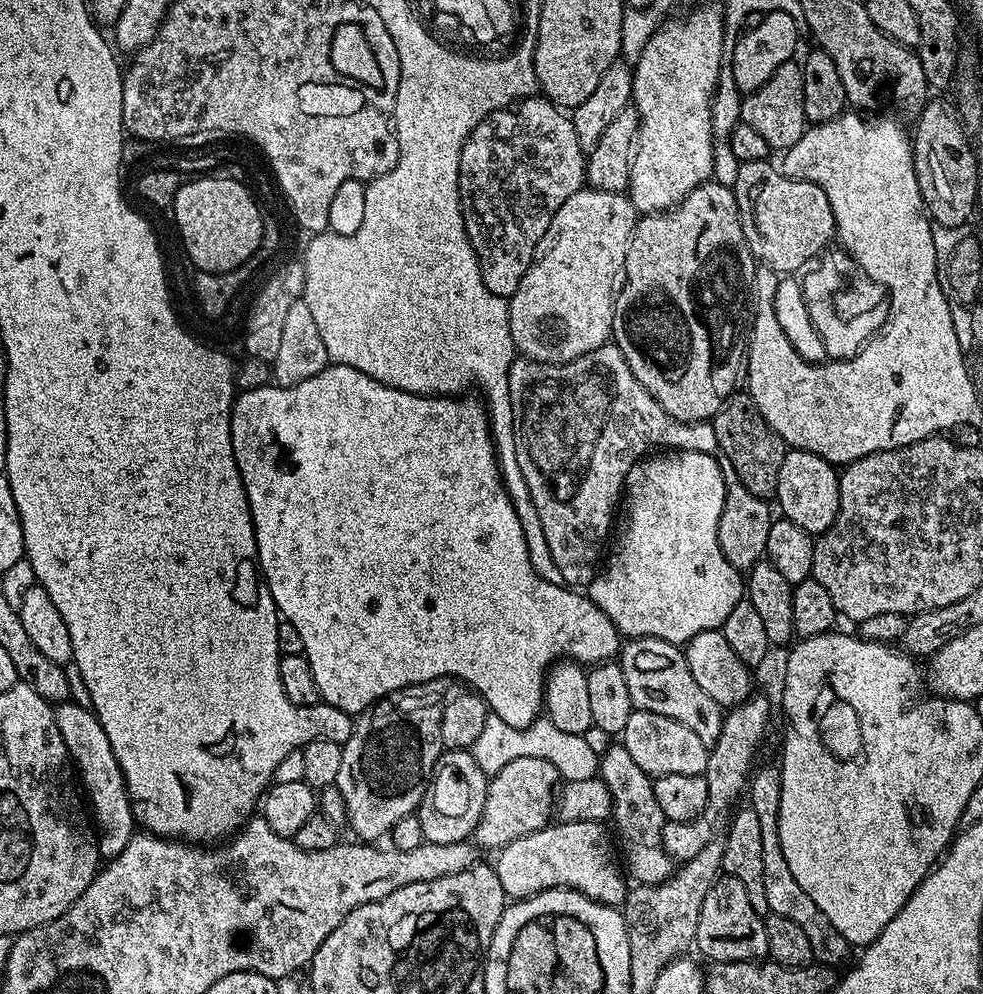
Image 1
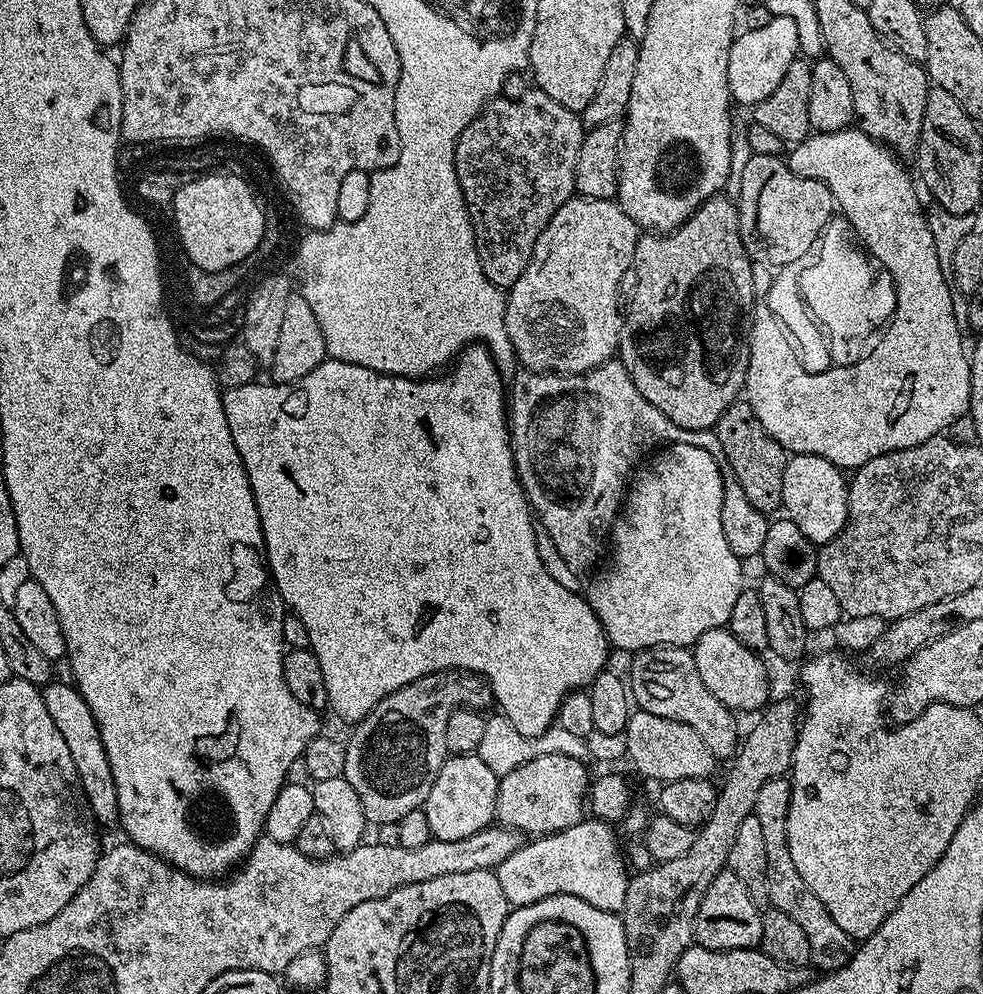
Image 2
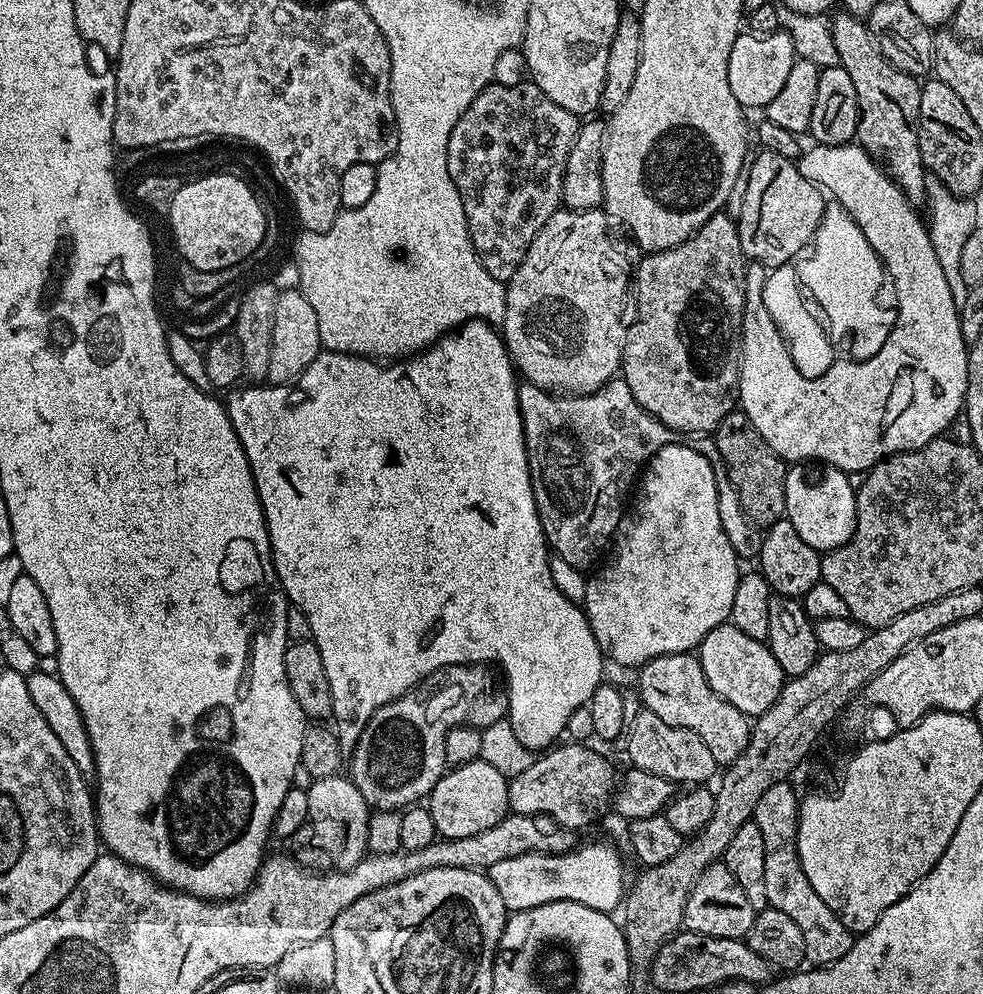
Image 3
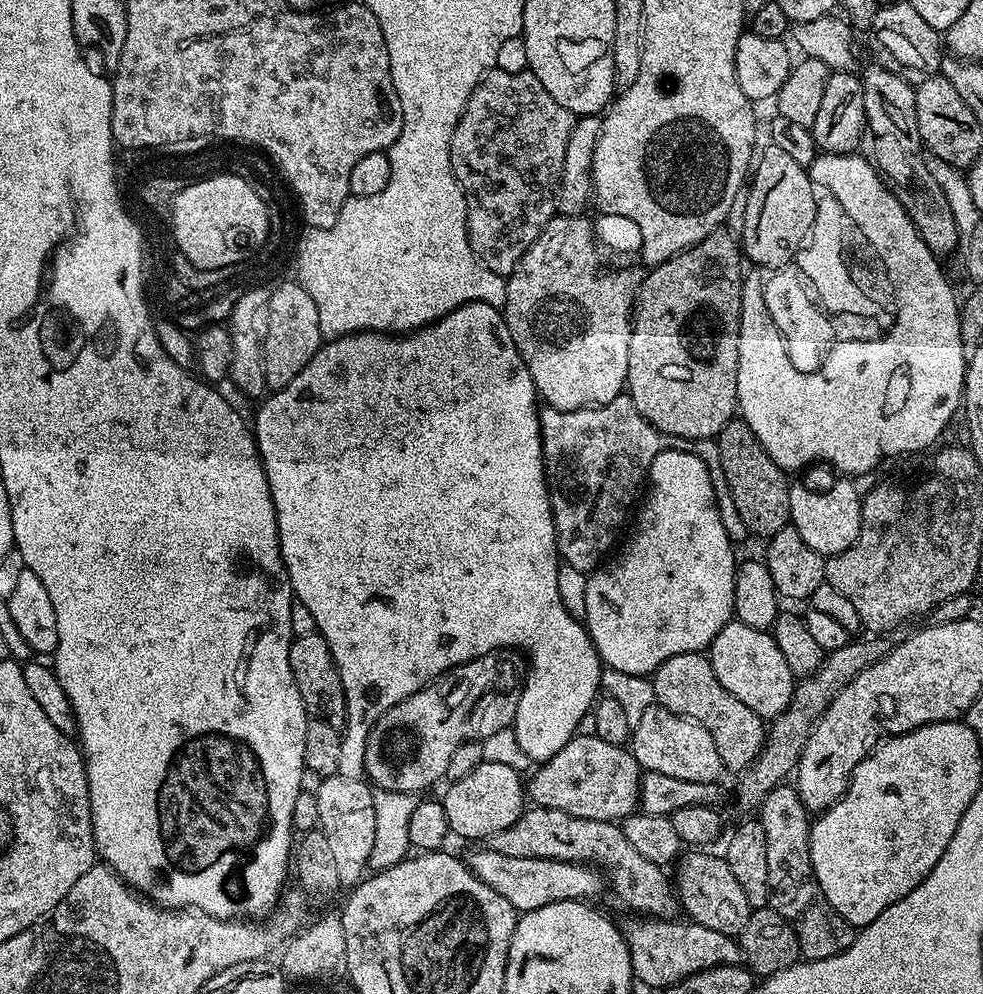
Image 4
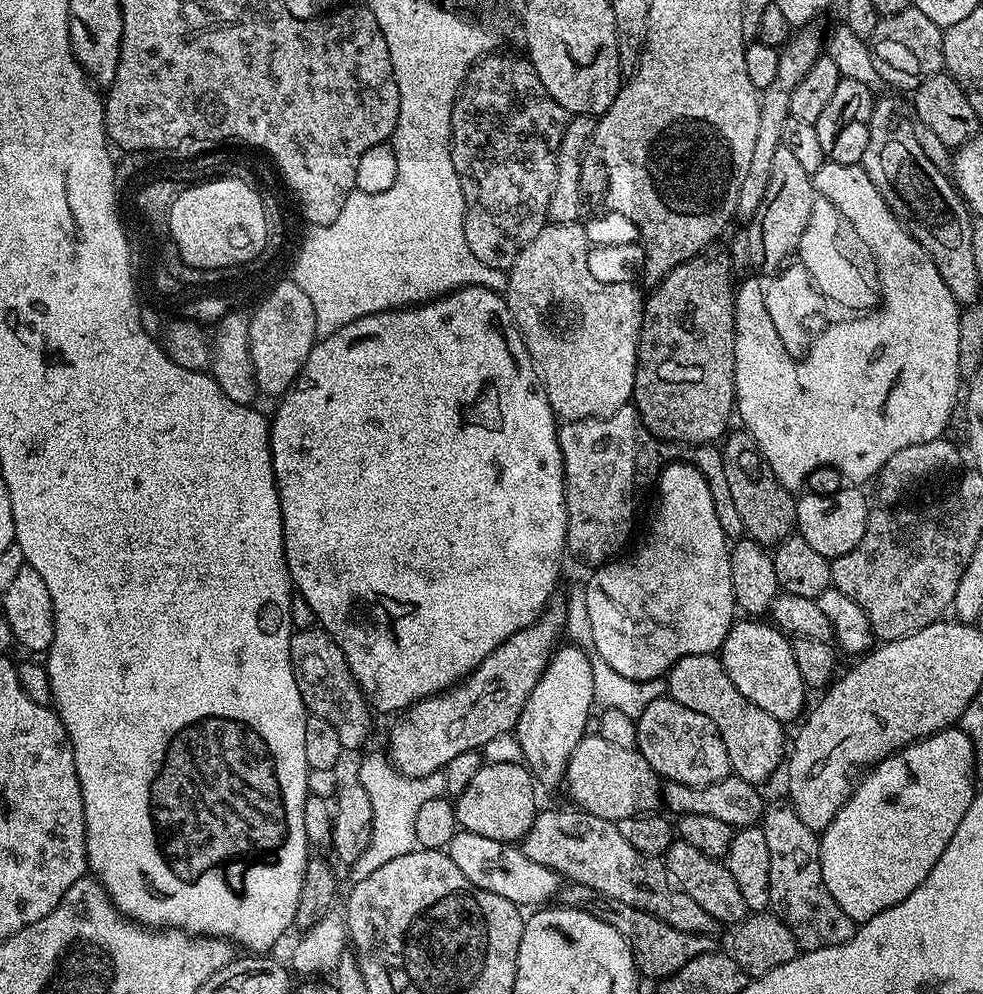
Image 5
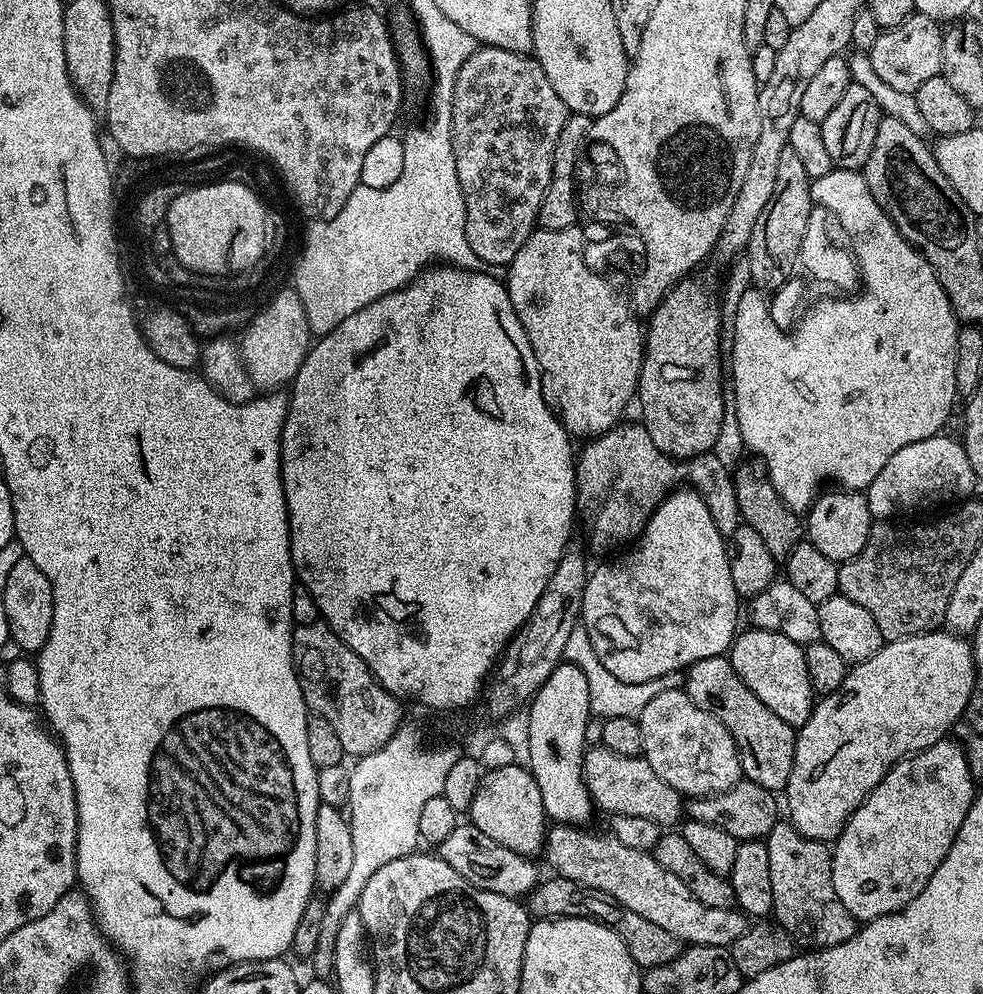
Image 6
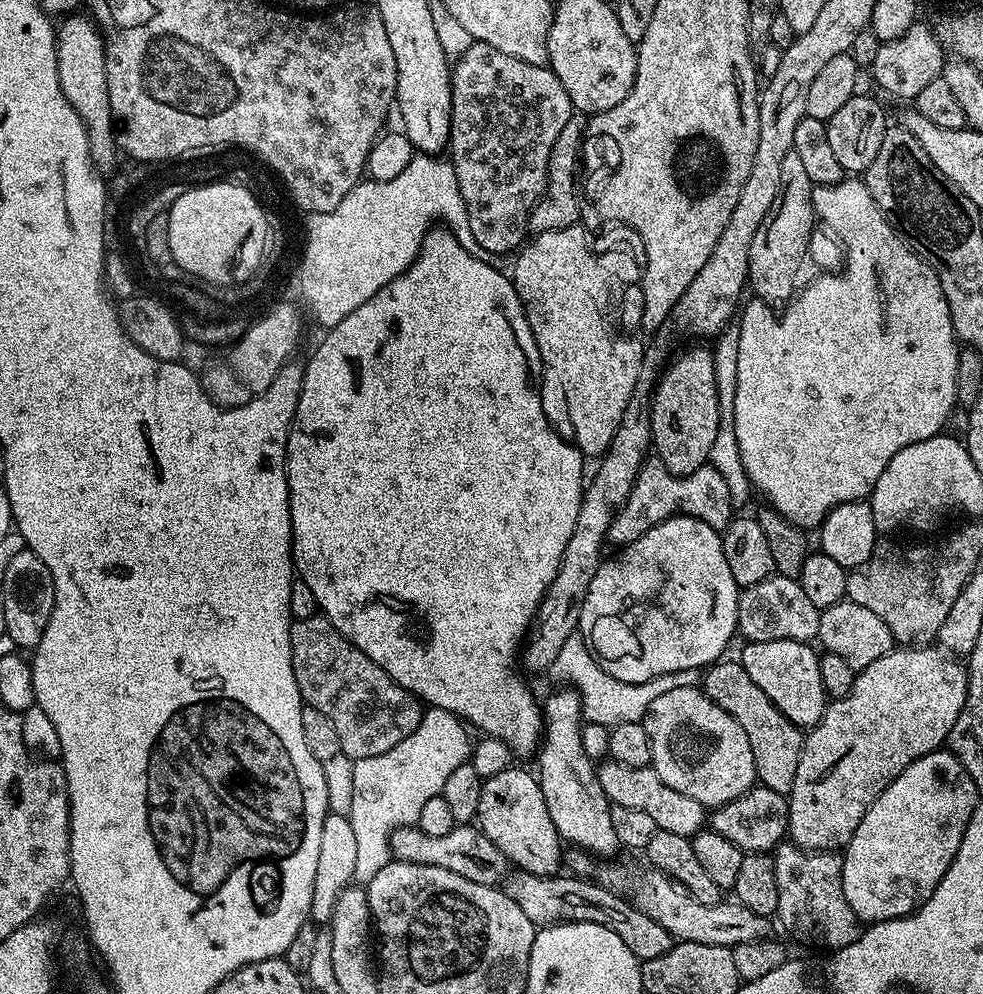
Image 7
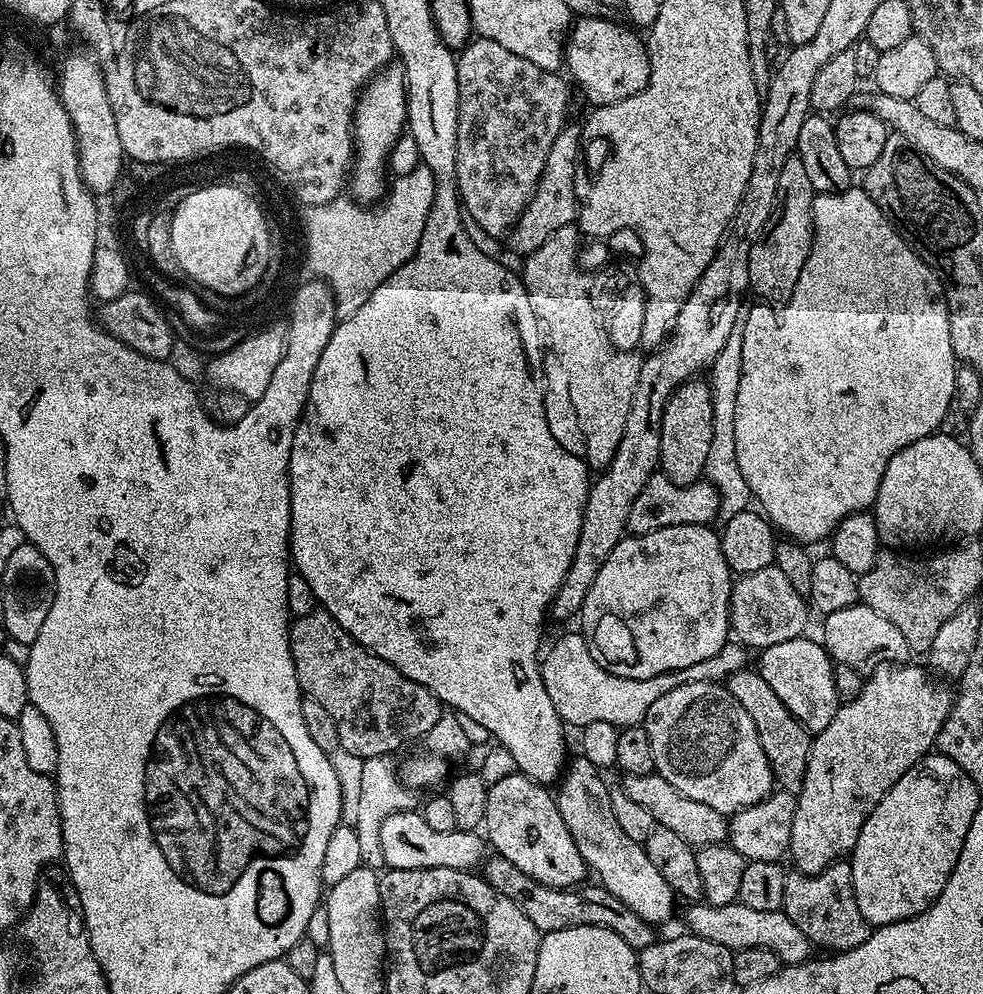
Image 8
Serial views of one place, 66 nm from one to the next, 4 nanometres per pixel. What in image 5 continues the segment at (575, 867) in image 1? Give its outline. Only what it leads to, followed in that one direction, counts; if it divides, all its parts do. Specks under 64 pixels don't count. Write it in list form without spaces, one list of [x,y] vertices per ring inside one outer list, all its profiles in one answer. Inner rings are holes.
[[[458,830],[451,842],[448,843],[446,851],[451,861],[458,867],[458,870],[462,871],[463,876],[474,883],[474,886],[496,894],[498,897],[506,898],[511,904],[517,906],[525,906],[524,904],[536,904],[532,906],[538,906],[547,903],[549,901],[547,900],[548,898],[552,897],[553,899],[557,895],[562,884],[556,872],[549,870],[546,866],[539,865],[538,862],[531,861],[530,858],[526,858],[524,852],[517,845],[501,840],[484,838],[482,835],[474,834],[473,831]]]

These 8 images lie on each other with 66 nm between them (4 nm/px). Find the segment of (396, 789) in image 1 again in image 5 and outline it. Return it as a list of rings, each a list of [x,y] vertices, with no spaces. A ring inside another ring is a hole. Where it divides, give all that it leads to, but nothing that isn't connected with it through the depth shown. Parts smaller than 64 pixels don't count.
[[[563,599],[549,600],[548,607],[535,622],[503,640],[460,683],[403,709],[393,719],[397,720],[388,736],[386,752],[393,767],[406,776],[434,775],[448,765],[450,758],[458,758],[463,752],[482,750],[490,738],[512,732],[531,691],[538,686],[553,652],[565,635],[567,614],[568,605]]]

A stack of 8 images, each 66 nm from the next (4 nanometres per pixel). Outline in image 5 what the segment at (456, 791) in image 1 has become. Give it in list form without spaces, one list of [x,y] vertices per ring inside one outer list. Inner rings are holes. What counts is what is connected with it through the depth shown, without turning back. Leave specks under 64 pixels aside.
[[[481,763],[478,774],[474,774],[474,779],[470,781],[470,786],[466,786],[466,790],[455,797],[457,825],[484,838],[519,842],[530,830],[538,811],[536,790],[538,791],[538,784],[523,763]]]

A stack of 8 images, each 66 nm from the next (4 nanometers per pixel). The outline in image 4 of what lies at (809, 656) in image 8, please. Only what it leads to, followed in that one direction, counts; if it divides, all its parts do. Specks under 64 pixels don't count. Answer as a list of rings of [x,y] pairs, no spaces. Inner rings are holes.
[[[735,618],[728,621],[711,642],[706,655],[718,674],[718,682],[738,698],[745,706],[750,706],[754,714],[765,718],[775,718],[790,706],[790,698],[798,683],[792,675],[785,655],[778,648],[778,642],[771,631],[754,626],[746,626]]]

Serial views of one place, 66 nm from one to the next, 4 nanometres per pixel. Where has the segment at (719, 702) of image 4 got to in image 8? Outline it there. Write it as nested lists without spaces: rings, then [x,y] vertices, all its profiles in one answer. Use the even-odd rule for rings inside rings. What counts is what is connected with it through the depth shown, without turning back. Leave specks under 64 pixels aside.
[[[751,667],[738,670],[726,681],[728,693],[750,714],[754,722],[754,730],[758,730],[758,742],[762,742],[762,750],[766,750],[766,758],[770,762],[772,779],[783,791],[797,793],[806,778],[806,762],[812,745],[810,733],[782,706],[778,694],[770,690],[766,678],[762,678],[759,670]]]

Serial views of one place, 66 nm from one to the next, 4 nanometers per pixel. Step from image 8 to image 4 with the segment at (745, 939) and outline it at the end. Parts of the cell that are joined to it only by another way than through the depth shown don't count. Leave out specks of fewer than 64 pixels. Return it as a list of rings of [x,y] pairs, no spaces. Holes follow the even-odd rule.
[[[525,807],[523,814],[506,830],[487,837],[487,847],[515,858],[561,860],[595,866],[612,883],[614,891],[620,895],[624,904],[633,908],[633,913],[647,914],[652,918],[672,918],[678,912],[678,896],[673,885],[664,877],[665,869],[642,858],[634,846],[630,846],[623,827],[610,820],[594,818],[574,818],[562,810]]]

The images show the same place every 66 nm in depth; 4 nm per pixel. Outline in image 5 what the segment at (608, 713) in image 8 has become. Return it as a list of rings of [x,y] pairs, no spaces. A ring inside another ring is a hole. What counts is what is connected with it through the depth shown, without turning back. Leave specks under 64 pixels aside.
[[[583,583],[576,584],[569,590],[566,595],[566,603],[568,605],[568,614],[564,623],[564,630],[569,640],[575,647],[588,655],[590,662],[590,670],[594,674],[594,694],[595,703],[601,709],[609,708],[610,710],[623,710],[626,714],[638,717],[642,714],[642,710],[646,710],[646,706],[650,706],[650,702],[661,699],[666,692],[666,684],[663,679],[654,680],[635,680],[634,678],[626,678],[625,675],[618,674],[613,667],[608,666],[601,654],[596,652],[594,634],[590,628],[590,615],[586,604],[587,590]]]

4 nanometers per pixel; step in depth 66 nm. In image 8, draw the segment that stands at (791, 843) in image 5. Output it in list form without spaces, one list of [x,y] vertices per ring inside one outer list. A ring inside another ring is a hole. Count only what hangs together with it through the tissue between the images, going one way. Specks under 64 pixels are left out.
[[[844,858],[813,876],[795,870],[789,871],[782,911],[788,915],[790,922],[794,922],[794,926],[798,926],[798,930],[802,930],[802,934],[808,936],[813,945],[820,947],[821,944],[822,947],[829,948],[827,951],[832,954],[862,946],[870,931],[854,898],[852,865]]]

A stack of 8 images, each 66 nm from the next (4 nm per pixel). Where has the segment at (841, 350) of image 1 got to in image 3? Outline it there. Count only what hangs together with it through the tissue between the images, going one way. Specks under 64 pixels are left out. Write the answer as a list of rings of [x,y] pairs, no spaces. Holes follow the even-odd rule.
[[[829,199],[825,203],[818,230],[808,247],[800,251],[794,265],[801,288],[826,321],[827,333],[833,341],[844,340],[846,347],[856,348],[860,344],[860,336],[868,336],[871,332],[883,333],[895,324],[898,297],[889,269],[878,259],[872,241],[864,237],[858,222],[854,222],[854,218],[850,218],[848,211],[836,200]]]

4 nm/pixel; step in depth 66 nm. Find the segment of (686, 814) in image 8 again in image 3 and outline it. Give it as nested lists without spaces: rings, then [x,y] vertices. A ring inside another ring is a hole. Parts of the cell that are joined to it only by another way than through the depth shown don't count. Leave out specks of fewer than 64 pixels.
[[[565,742],[566,744],[553,747],[543,754],[537,755],[532,761],[530,770],[522,770],[522,774],[511,777],[508,786],[508,807],[518,816],[548,816],[556,820],[564,828],[581,830],[587,824],[592,824],[596,816],[609,811],[618,787],[618,772],[612,769],[612,764],[600,752],[595,752],[584,742]]]

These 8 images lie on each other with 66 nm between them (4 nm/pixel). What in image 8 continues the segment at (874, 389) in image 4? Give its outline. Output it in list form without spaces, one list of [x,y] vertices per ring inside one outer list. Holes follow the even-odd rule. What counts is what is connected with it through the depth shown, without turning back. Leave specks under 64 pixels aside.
[[[853,186],[844,192],[816,195],[812,199],[812,231],[812,253],[798,278],[798,286],[794,286],[790,302],[777,308],[763,302],[752,304],[743,335],[741,381],[734,411],[734,445],[738,467],[755,503],[760,503],[759,511],[767,516],[777,533],[805,546],[813,546],[819,540],[827,541],[842,518],[875,505],[878,486],[882,482],[882,474],[886,474],[886,466],[890,466],[890,458],[898,454],[898,450],[910,446],[910,442],[933,435],[939,429],[936,427],[943,422],[948,407],[953,407],[958,367],[956,355],[950,346],[950,318],[943,298],[936,300],[936,336],[928,336],[928,296],[935,292],[937,295],[938,288],[935,283],[928,284],[930,270],[926,262],[922,262],[920,255],[900,237],[898,229],[887,220],[863,187]]]

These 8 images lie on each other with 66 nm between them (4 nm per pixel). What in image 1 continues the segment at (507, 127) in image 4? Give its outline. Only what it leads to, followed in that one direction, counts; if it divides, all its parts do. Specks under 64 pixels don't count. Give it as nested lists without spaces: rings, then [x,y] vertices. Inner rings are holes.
[[[533,94],[519,101],[515,106],[500,108],[497,112],[489,114],[482,122],[478,122],[478,126],[474,126],[474,130],[468,135],[462,146],[462,154],[460,155],[460,209],[464,215],[464,229],[480,263],[482,282],[486,282],[487,288],[493,294],[507,298],[514,294],[514,290],[518,290],[518,282],[522,282],[522,274],[526,274],[526,270],[534,258],[534,250],[538,246],[538,242],[542,242],[542,234],[546,234],[546,226],[550,226],[558,206],[562,206],[562,202],[566,202],[566,198],[570,198],[570,194],[585,187],[585,159],[586,152],[578,142],[578,134],[574,134],[571,115],[565,109],[557,108],[551,100],[540,94]]]

